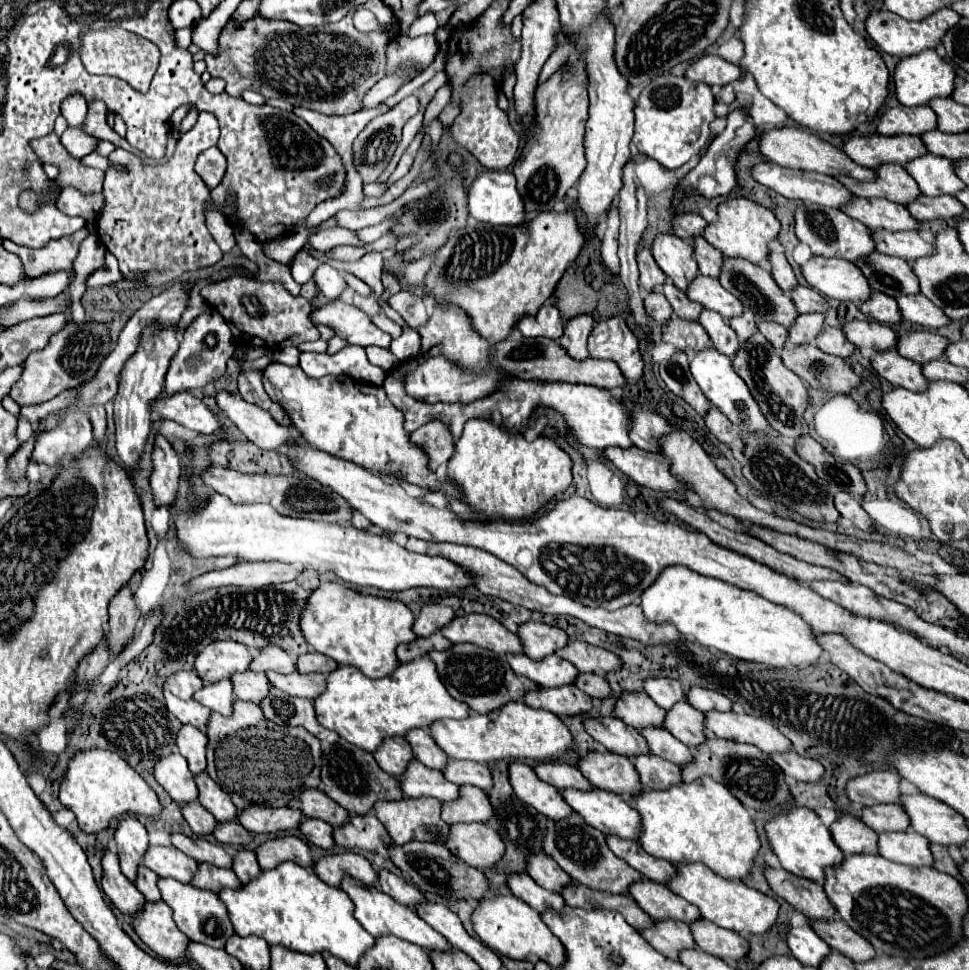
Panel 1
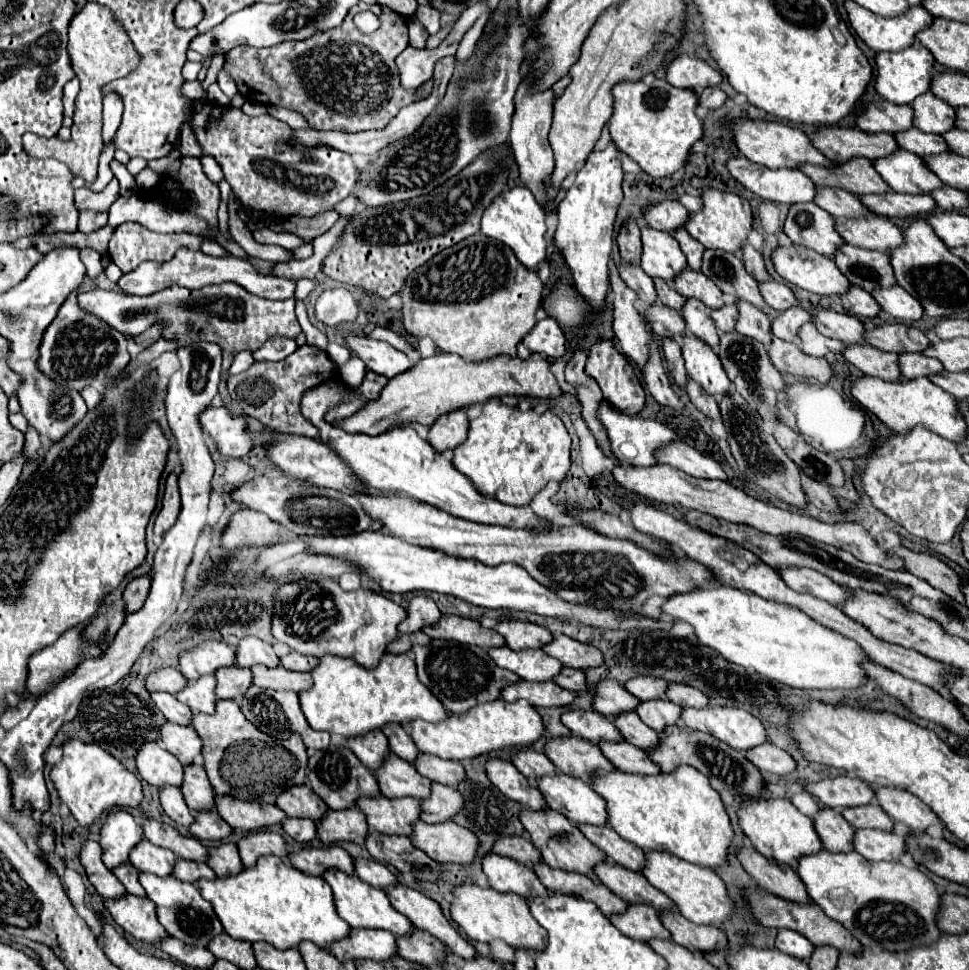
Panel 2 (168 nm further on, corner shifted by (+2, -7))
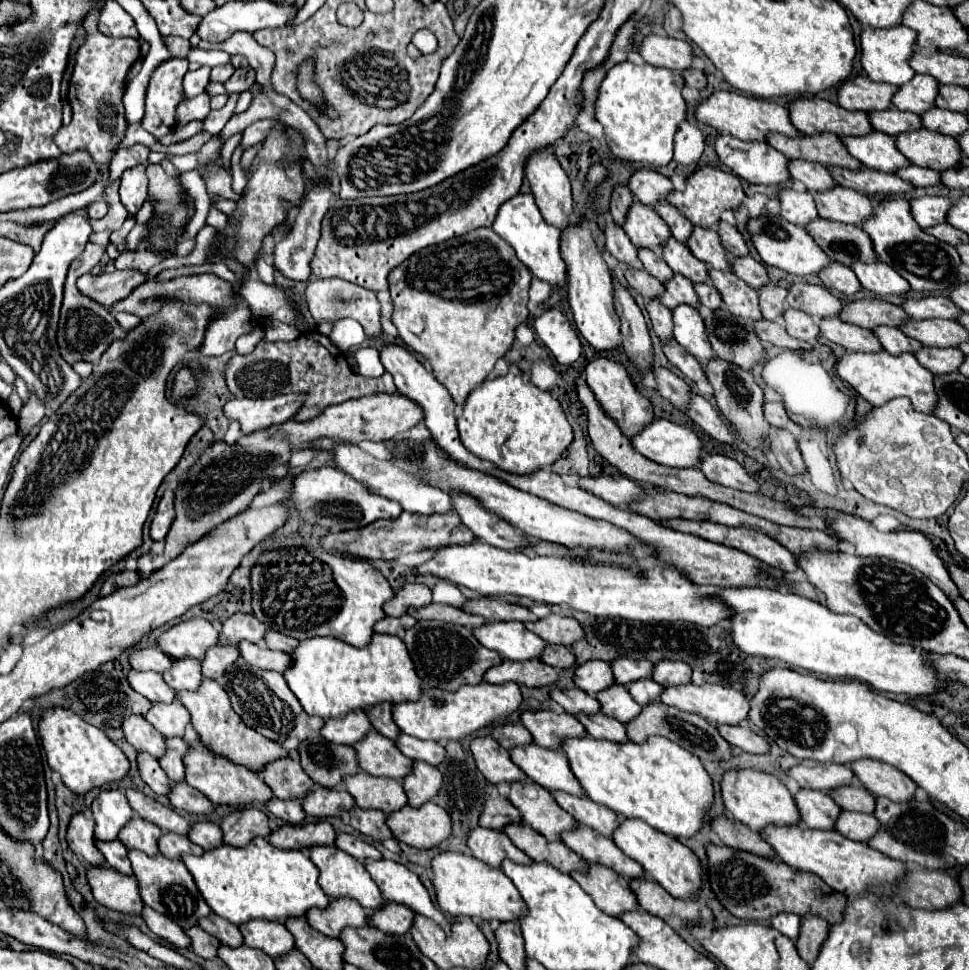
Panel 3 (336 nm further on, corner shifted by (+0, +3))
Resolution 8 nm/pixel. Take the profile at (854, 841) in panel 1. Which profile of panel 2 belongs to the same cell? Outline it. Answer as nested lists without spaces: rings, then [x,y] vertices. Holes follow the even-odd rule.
[[[820,808],[814,816],[814,828],[820,836],[820,842],[830,852],[850,852],[854,828],[844,820],[842,814],[838,814],[832,808]]]

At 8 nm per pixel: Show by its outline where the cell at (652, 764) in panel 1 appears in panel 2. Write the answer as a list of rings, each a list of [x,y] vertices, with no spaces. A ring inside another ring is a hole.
[[[622,740],[622,742],[606,742],[606,744],[598,744],[602,754],[606,754],[606,758],[620,770],[624,772],[636,772],[636,774],[644,774],[644,776],[656,776],[660,774],[658,766],[646,756],[644,750],[632,746],[630,742]]]

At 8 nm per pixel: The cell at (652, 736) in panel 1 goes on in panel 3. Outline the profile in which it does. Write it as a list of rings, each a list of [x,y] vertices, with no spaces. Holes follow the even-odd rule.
[[[618,684],[618,686],[610,686],[608,690],[602,690],[598,696],[598,702],[602,704],[602,712],[610,718],[620,720],[622,724],[632,722],[632,718],[636,718],[640,714],[640,706],[634,702],[634,698],[630,696],[628,688]]]

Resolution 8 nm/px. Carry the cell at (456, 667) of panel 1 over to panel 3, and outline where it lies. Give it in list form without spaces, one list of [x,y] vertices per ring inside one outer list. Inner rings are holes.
[[[422,620],[414,628],[406,630],[404,644],[408,646],[408,652],[414,660],[416,672],[422,678],[426,686],[434,686],[446,692],[456,692],[464,684],[480,684],[484,680],[484,674],[488,668],[502,662],[502,656],[494,650],[484,648],[472,634],[472,630],[448,622],[428,622]]]

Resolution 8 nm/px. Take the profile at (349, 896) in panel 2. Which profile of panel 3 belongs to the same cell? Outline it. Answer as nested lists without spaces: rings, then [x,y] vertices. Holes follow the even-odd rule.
[[[314,846],[314,848],[308,848],[308,854],[310,854],[310,860],[320,870],[318,884],[326,896],[330,896],[330,898],[352,898],[360,906],[364,906],[366,910],[380,910],[382,906],[386,906],[384,896],[380,894],[376,882],[370,878],[368,870],[364,868],[364,864],[360,860],[352,858],[350,854],[346,854],[344,850],[340,850],[336,846]]]

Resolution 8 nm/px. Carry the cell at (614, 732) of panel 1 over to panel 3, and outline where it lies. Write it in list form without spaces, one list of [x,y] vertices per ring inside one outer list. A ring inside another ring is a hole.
[[[572,688],[572,690],[552,690],[550,696],[552,696],[554,702],[558,702],[572,716],[602,712],[600,702],[594,696],[590,696],[590,694],[586,694],[584,690],[578,690],[578,688]]]

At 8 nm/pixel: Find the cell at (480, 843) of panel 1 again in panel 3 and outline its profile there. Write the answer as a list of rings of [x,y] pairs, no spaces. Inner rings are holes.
[[[426,802],[420,808],[404,806],[388,814],[388,826],[400,842],[414,848],[434,848],[452,834],[450,814],[434,802]]]

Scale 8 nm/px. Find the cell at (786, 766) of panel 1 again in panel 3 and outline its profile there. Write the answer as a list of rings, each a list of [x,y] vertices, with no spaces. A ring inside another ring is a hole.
[[[718,726],[718,732],[722,734],[722,738],[726,738],[732,746],[750,752],[750,754],[766,754],[770,750],[770,744],[764,736],[754,734],[748,728],[742,726]]]

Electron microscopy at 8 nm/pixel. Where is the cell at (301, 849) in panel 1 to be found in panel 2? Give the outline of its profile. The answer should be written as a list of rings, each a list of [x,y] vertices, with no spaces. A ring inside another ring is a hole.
[[[258,830],[252,832],[248,836],[244,836],[242,840],[238,840],[238,852],[240,852],[240,860],[246,868],[254,866],[256,860],[260,856],[280,856],[282,860],[286,860],[288,850],[284,844],[284,838],[276,832],[268,832],[268,830]]]

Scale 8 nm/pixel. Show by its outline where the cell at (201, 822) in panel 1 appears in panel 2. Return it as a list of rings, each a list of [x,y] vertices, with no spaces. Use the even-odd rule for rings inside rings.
[[[168,786],[166,788],[160,788],[160,804],[164,808],[164,812],[180,826],[190,826],[194,816],[192,812],[186,808],[186,802],[182,800],[182,794],[178,788],[174,786]]]

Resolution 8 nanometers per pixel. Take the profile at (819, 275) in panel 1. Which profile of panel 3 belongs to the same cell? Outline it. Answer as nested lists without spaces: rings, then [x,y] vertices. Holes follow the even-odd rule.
[[[770,216],[752,218],[748,222],[748,232],[752,234],[752,242],[754,242],[760,258],[766,264],[776,266],[788,274],[808,276],[808,274],[818,274],[820,270],[830,266],[830,260],[818,248],[814,238],[804,228],[798,228],[798,226],[792,226],[790,222],[786,222],[782,216],[778,216],[778,218],[770,218]]]

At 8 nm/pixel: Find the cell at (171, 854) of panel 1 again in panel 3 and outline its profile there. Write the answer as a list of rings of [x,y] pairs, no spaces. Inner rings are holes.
[[[134,816],[132,824],[124,830],[120,830],[118,840],[128,848],[128,850],[142,850],[148,856],[156,856],[158,850],[158,840],[162,836],[162,830],[154,826],[152,822],[144,822],[140,816]]]

